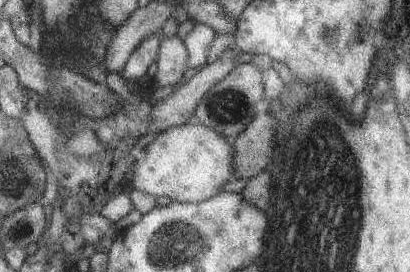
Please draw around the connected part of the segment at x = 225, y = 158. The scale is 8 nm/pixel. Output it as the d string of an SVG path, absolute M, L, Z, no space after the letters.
M182 124L160 132L148 146L146 158L136 160L128 182L134 190L150 194L154 198L168 196L172 202L200 202L216 196L218 190L232 180L232 150L230 144L214 130L202 124Z

